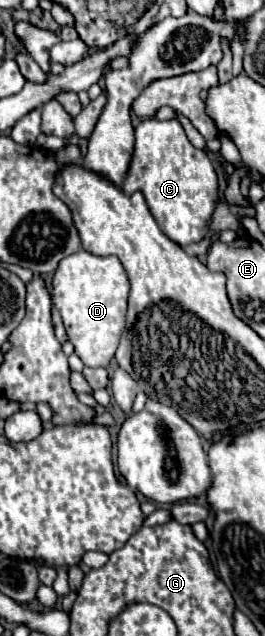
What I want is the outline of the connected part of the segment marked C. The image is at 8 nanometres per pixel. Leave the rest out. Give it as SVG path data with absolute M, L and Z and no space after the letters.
M147 118L135 128L135 152L123 182L123 192L127 196L141 192L159 228L179 246L201 242L207 236L219 200L217 174L207 152L197 150L187 140L177 120L161 122L157 118Z

